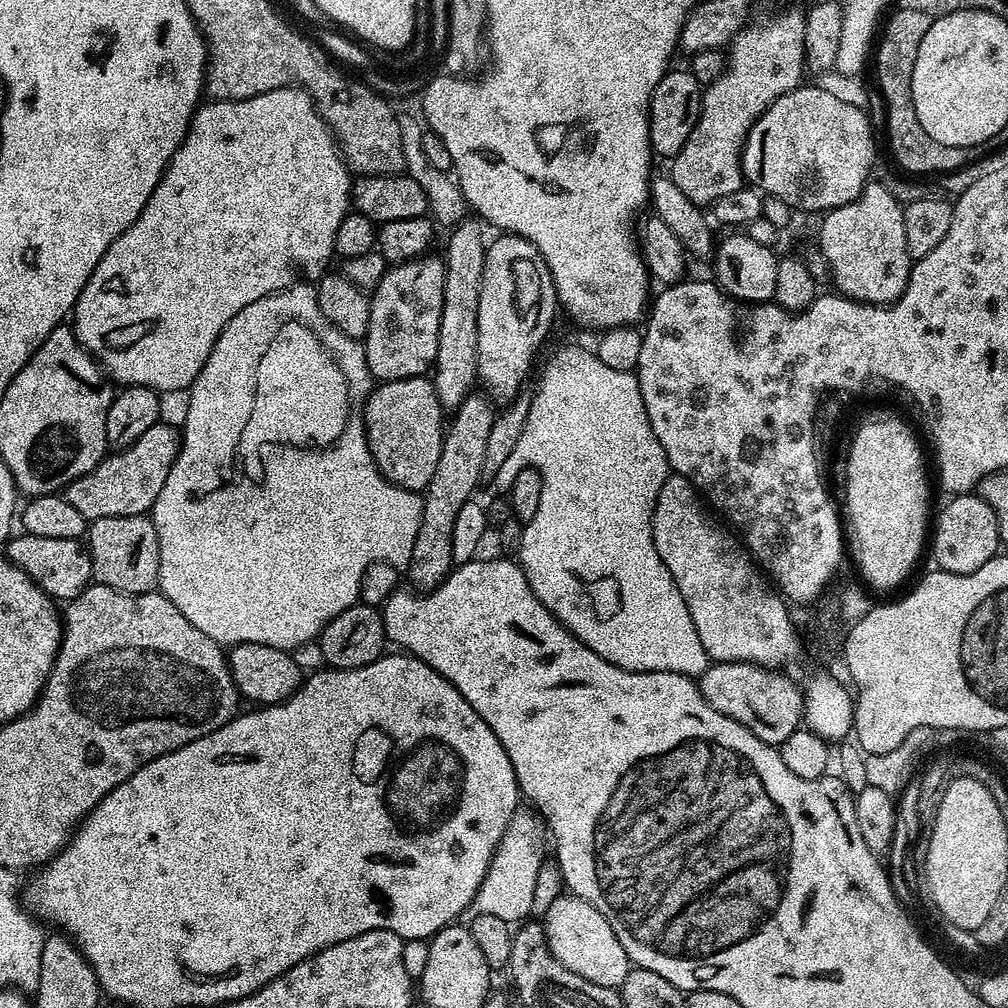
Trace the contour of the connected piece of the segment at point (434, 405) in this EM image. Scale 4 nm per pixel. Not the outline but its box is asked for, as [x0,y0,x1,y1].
[364,375,446,493]

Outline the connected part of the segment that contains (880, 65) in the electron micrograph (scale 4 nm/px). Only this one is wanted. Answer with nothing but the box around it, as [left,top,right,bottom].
[874,8,982,178]

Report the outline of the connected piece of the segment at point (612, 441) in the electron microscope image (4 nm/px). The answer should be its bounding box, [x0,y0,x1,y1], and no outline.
[494,348,709,678]

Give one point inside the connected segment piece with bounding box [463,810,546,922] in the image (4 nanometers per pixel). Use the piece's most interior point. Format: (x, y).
(507, 891)

